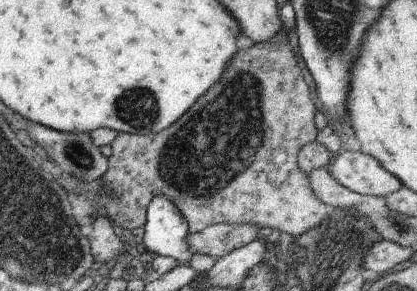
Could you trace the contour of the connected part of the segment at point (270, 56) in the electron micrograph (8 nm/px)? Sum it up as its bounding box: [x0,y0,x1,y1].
[97,31,333,236]

